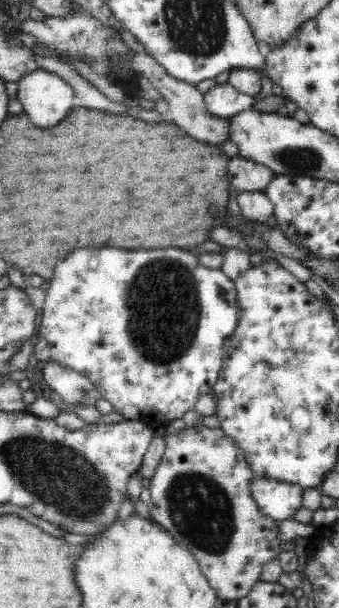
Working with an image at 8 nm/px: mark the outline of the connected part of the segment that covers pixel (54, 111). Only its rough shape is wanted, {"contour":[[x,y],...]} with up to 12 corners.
{"contour":[[53,67],[25,73],[17,100],[35,128],[73,108],[74,90]]}

